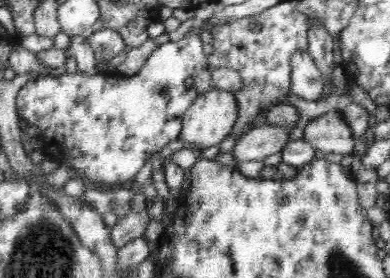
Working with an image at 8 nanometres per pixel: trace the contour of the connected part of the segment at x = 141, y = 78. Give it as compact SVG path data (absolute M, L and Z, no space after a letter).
M204 25L197 26L178 42L162 44L146 60L146 64L134 76L125 78L106 78L102 74L89 76L82 72L67 74L62 71L56 78L31 79L17 95L17 110L28 125L36 126L44 140L44 152L60 166L68 170L76 170L78 175L90 181L97 181L104 187L118 187L130 179L135 179L140 169L153 154L162 151L172 140L178 139L183 126L183 116L196 101L198 94L186 86L186 79L196 72L210 69L207 55L204 54L204 44L200 40L199 30Z

